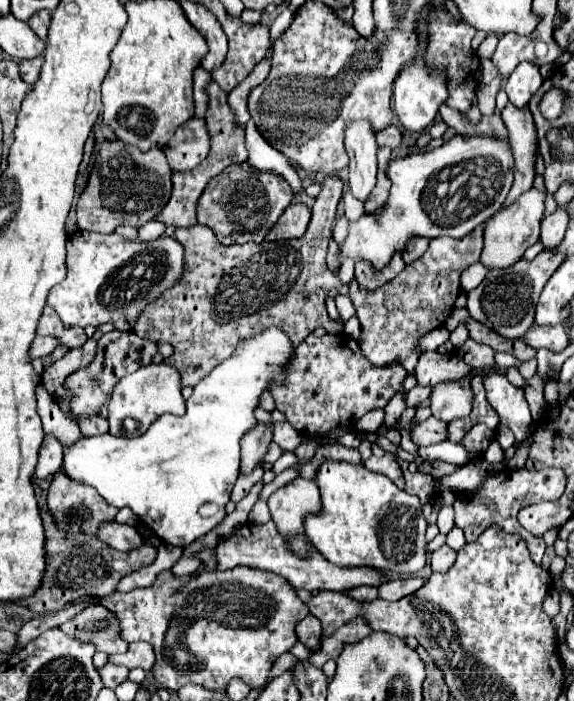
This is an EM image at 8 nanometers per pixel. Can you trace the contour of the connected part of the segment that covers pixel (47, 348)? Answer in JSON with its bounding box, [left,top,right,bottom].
[31,336,59,358]

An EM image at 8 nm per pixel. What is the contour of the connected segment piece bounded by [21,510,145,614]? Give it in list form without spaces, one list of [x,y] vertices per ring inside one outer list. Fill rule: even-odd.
[[[47,510],[43,512],[43,526],[47,530],[47,570],[41,584],[41,590],[33,598],[27,598],[21,602],[23,606],[29,606],[31,610],[39,614],[61,610],[65,604],[75,602],[83,596],[107,596],[113,594],[119,580],[139,566],[145,566],[145,562],[139,562],[139,552],[117,552],[99,540],[91,538],[71,538],[65,532],[59,532],[51,514]]]

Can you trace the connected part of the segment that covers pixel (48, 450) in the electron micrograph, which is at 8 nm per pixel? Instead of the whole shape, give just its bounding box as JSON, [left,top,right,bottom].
[35,436,63,480]

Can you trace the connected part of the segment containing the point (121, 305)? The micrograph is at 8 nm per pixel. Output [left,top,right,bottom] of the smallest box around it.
[49,230,185,332]

